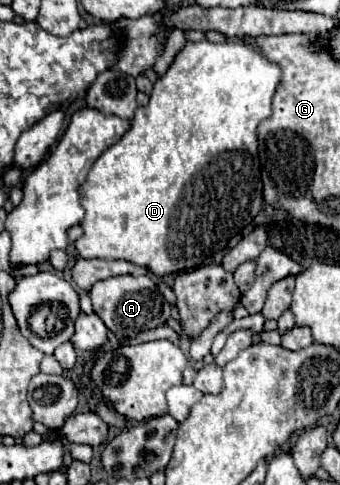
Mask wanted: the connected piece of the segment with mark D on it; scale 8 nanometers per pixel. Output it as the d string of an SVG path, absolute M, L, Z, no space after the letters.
M203 39L199 43L187 41L187 45L175 55L167 73L155 81L149 105L139 107L135 111L131 129L95 161L93 169L87 175L87 181L81 185L81 195L83 195L81 205L87 213L81 223L85 235L75 241L77 253L83 259L99 257L99 259L131 261L135 265L147 267L157 277L163 277L163 275L195 269L199 265L207 263L223 247L227 247L227 243L253 221L253 217L261 211L261 205L263 205L263 187L261 187L261 179L259 179L259 155L257 155L257 147L259 147L257 125L271 115L273 95L281 83L281 77L283 77L283 73L281 73L279 65L269 61L265 55L261 55L261 49L255 47L251 41L247 41L247 43L239 41L239 39L227 39L223 43L213 43L207 39Z

